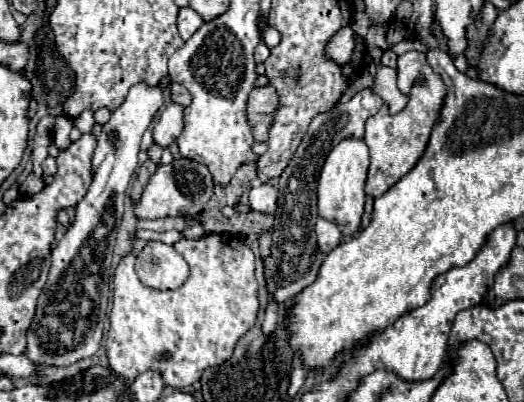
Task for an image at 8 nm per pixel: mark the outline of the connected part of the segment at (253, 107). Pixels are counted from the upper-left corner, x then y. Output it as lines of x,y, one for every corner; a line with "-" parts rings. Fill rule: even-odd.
271,85
259,87
251,93
247,103
247,115
249,115
249,123
253,127
253,135
257,141
269,139
269,125
277,109
279,109
279,97

